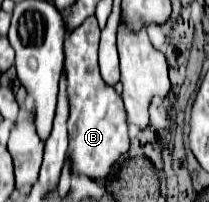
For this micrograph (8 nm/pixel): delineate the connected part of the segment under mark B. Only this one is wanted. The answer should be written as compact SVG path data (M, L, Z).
M89 16L65 40L65 74L69 86L69 156L73 170L89 178L107 178L115 164L129 152L127 120L121 96L103 82L97 64L99 26L97 18Z

